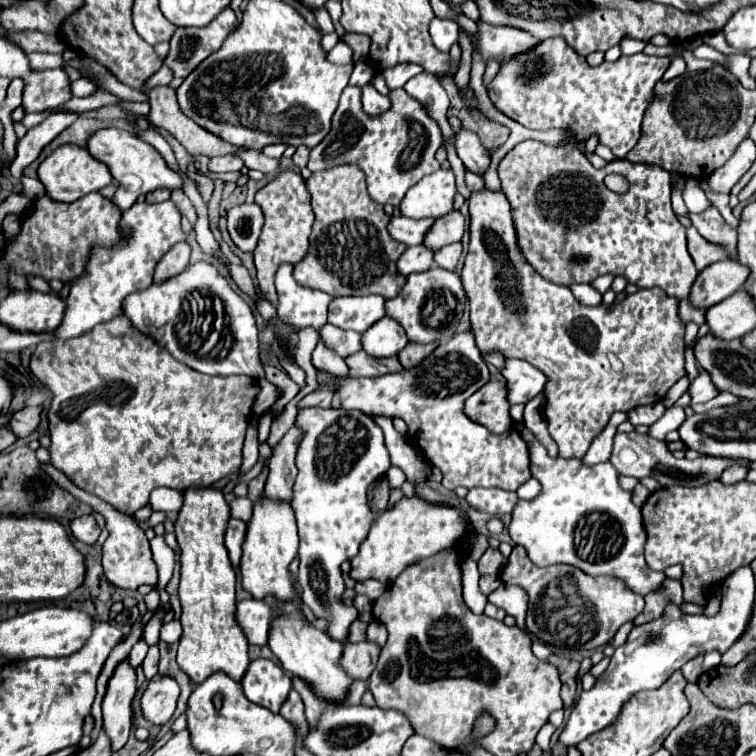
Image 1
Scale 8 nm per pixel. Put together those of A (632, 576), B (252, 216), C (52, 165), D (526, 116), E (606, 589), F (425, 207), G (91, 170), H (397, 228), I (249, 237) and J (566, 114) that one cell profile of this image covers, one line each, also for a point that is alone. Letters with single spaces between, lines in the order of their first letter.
A
B I
C G
D J
E
F
H

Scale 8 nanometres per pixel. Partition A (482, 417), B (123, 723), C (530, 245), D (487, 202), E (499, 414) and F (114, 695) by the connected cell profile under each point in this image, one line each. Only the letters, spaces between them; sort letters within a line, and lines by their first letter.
A E
B F
C
D

